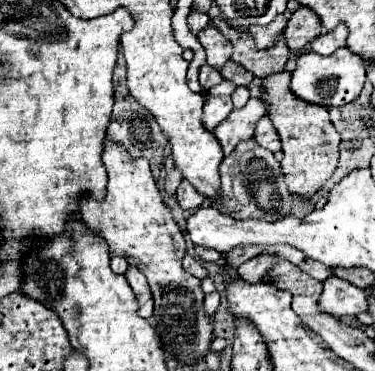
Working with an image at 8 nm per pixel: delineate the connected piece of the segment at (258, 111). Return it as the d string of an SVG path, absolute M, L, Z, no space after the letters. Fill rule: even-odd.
M252 97L246 107L234 109L228 115L228 119L224 119L218 127L214 127L212 133L218 139L218 143L224 151L224 157L230 155L240 141L246 141L246 139L254 137L254 125L266 113L268 113L268 105L262 99Z

